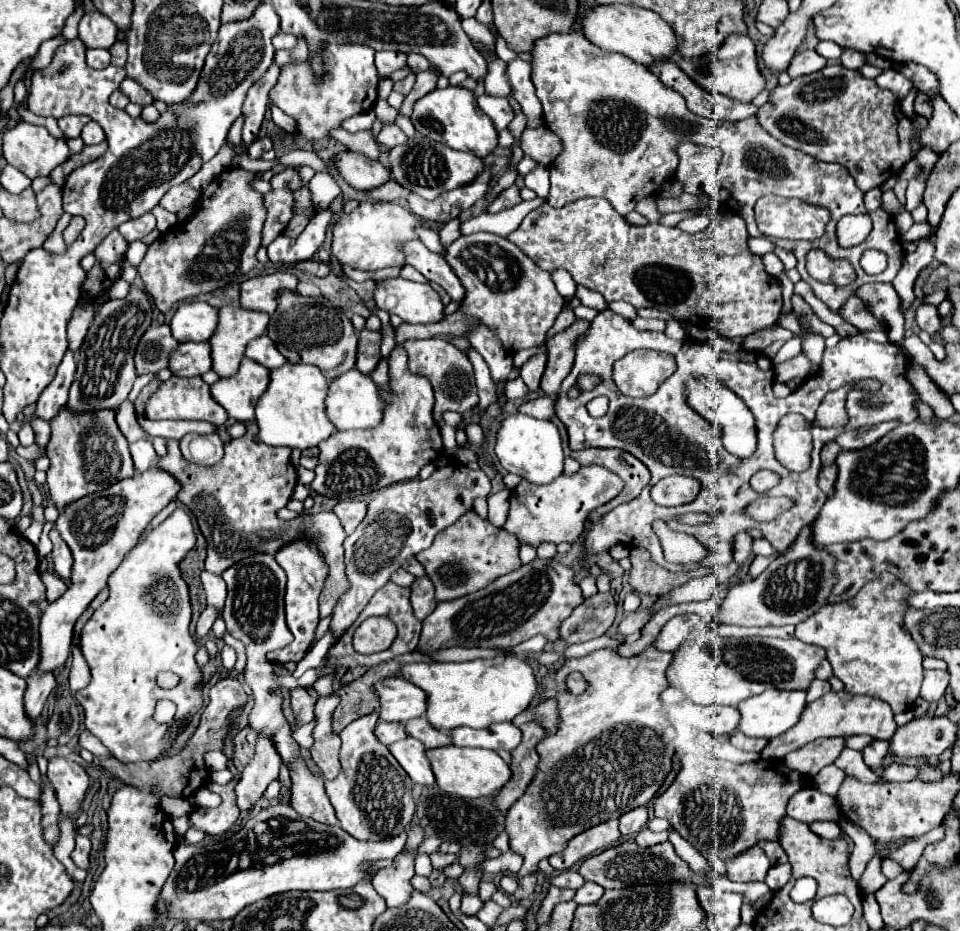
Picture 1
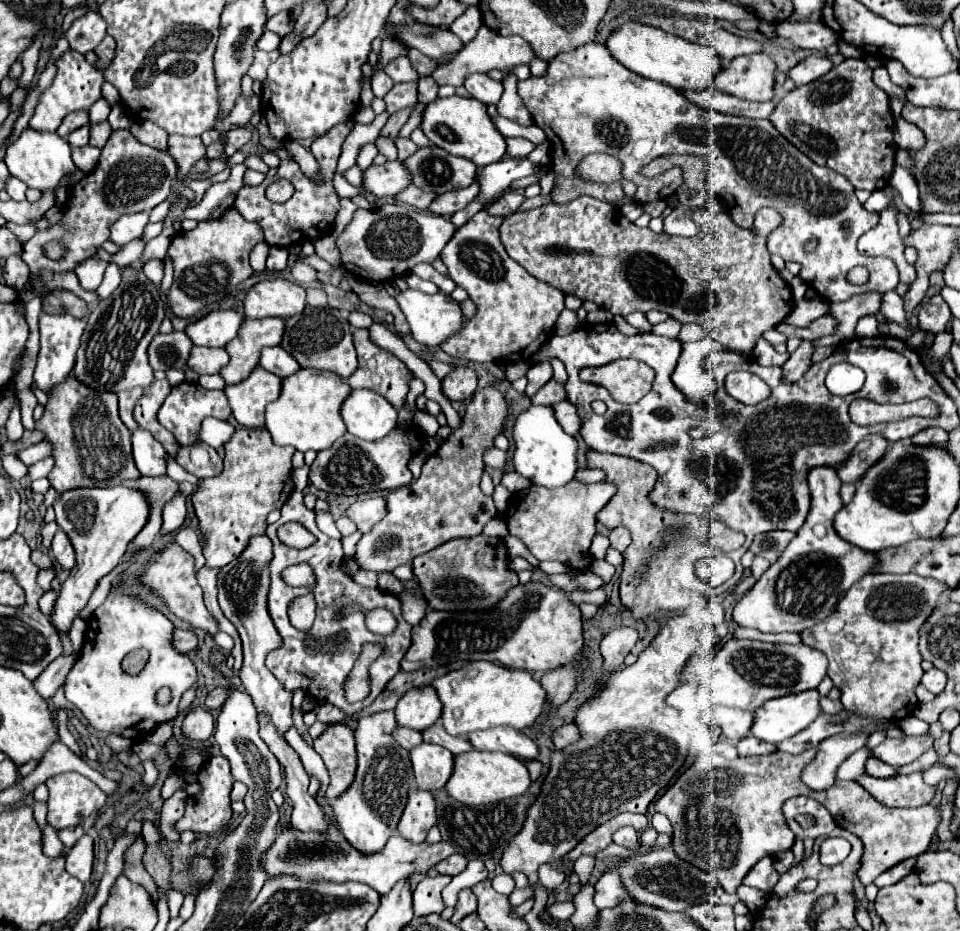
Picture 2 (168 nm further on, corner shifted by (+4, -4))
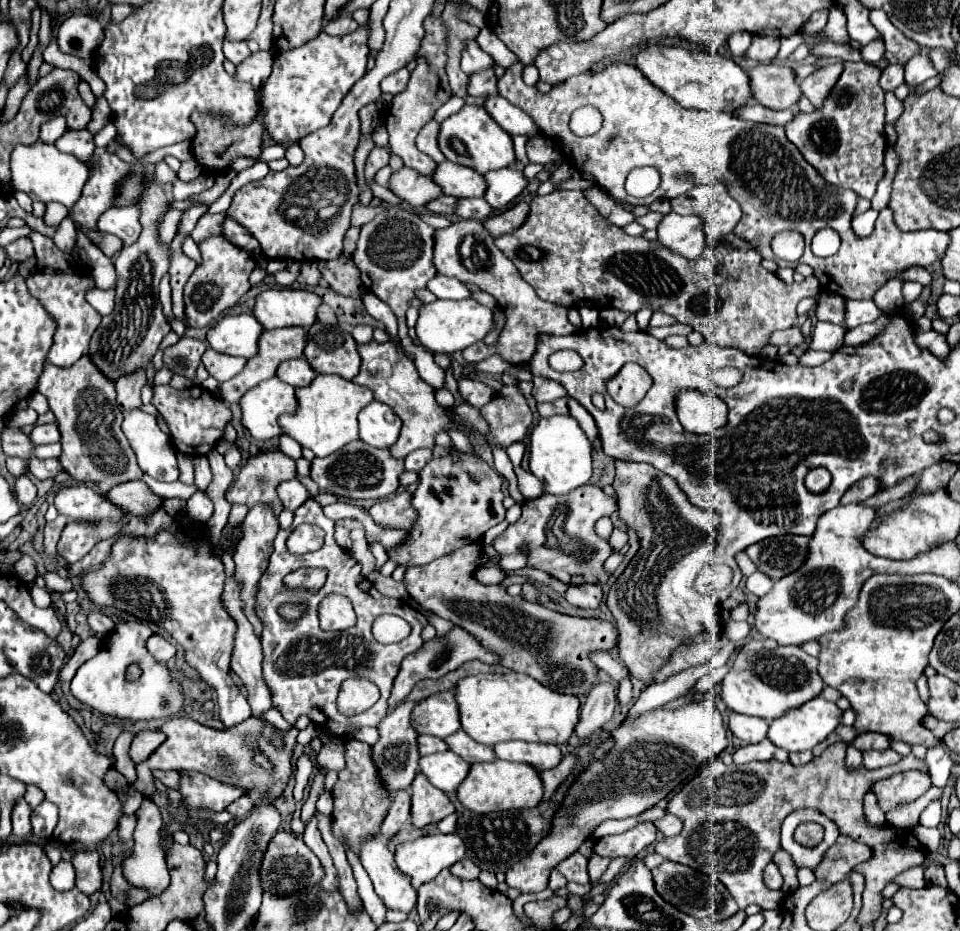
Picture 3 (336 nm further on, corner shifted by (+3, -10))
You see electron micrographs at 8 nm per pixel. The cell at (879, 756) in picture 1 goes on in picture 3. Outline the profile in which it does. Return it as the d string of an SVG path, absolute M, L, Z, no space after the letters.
M903 771L893 777L881 779L875 783L873 793L877 797L879 807L887 813L897 805L913 803L921 795L929 791L929 773L927 771Z

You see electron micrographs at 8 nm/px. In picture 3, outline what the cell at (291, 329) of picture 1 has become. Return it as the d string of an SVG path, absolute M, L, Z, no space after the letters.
M319 321L309 329L305 359L317 373L335 373L347 381L359 373L361 365L351 333L341 327L321 325Z

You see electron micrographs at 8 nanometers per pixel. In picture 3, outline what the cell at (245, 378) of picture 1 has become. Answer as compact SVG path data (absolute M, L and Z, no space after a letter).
M273 377L253 389L249 389L241 399L243 425L253 439L273 439L283 435L279 427L279 417L297 411L295 387Z

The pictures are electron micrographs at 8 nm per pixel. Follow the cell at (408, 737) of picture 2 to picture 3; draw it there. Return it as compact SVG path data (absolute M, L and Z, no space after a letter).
M419 735L419 753L421 755L431 755L431 753L439 753L439 751L447 751L447 743L439 737L431 737L431 735Z

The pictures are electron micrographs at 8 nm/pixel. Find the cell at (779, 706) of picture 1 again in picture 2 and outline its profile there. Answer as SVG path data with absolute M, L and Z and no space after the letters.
M816 689L770 699L754 711L750 733L766 743L780 743L814 721L820 713L820 693Z

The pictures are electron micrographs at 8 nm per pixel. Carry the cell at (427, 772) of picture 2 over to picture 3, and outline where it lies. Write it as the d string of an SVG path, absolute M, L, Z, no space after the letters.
M453 751L433 753L419 759L419 771L423 771L423 775L427 775L427 779L445 793L457 791L457 787L469 775L469 767L471 763L467 763Z

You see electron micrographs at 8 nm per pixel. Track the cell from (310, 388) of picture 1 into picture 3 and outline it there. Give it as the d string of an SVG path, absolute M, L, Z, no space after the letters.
M317 375L311 385L297 389L297 399L299 411L295 415L283 415L283 419L279 419L283 431L299 441L301 447L311 449L317 457L327 457L339 451L343 445L359 439L357 415L375 397L369 387L345 381L339 375Z

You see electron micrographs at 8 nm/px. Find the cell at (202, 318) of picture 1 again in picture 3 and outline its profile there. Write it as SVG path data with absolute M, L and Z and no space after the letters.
M227 315L209 329L207 341L219 353L249 359L259 351L257 341L261 333L263 325L253 315Z

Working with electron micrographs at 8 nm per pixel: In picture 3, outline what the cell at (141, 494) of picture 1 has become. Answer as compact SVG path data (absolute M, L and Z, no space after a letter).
M85 483L61 487L55 493L55 507L61 515L73 519L119 519L121 511L107 503L107 499L101 497L101 493Z

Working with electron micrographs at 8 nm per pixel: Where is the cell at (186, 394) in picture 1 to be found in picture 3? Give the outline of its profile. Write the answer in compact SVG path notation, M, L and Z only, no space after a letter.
M155 385L153 387L153 399L151 403L157 407L157 411L165 417L169 429L171 429L171 439L177 451L185 455L207 455L215 443L223 437L225 425L231 419L231 411L221 401L217 395L213 395L207 389L201 387L191 387L191 389L173 389L169 385Z

